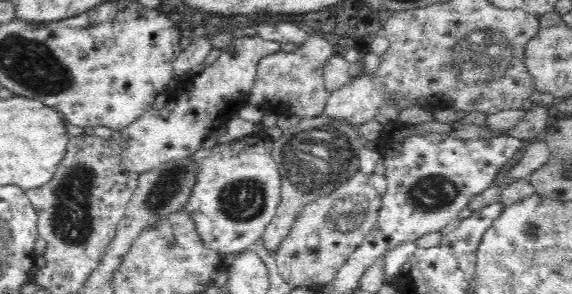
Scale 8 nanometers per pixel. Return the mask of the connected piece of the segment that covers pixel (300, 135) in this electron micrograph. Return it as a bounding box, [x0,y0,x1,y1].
[262,113,364,255]

